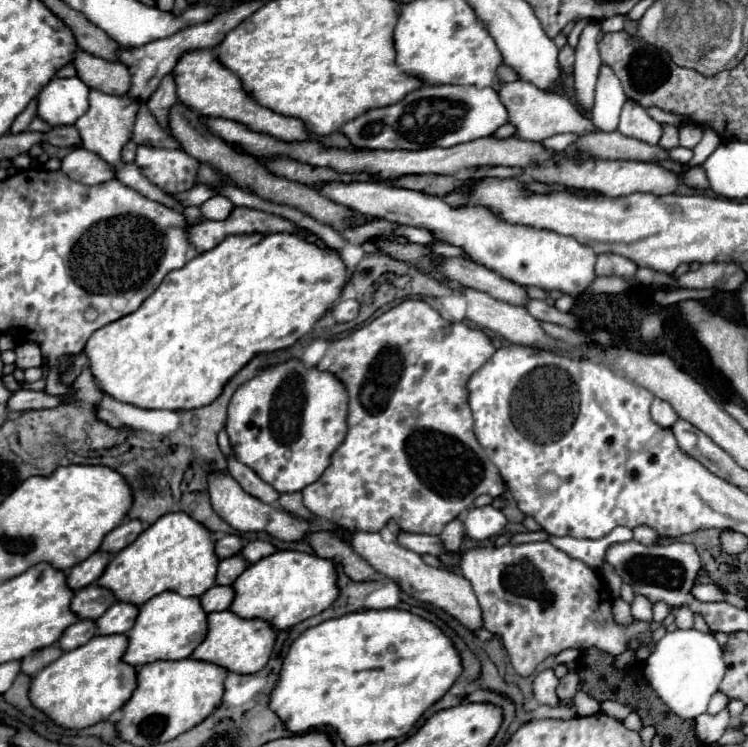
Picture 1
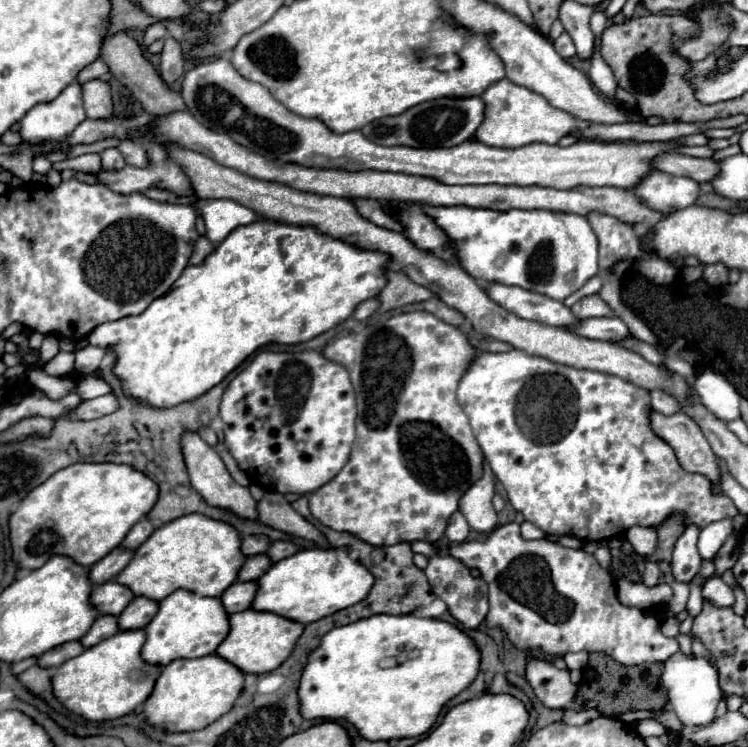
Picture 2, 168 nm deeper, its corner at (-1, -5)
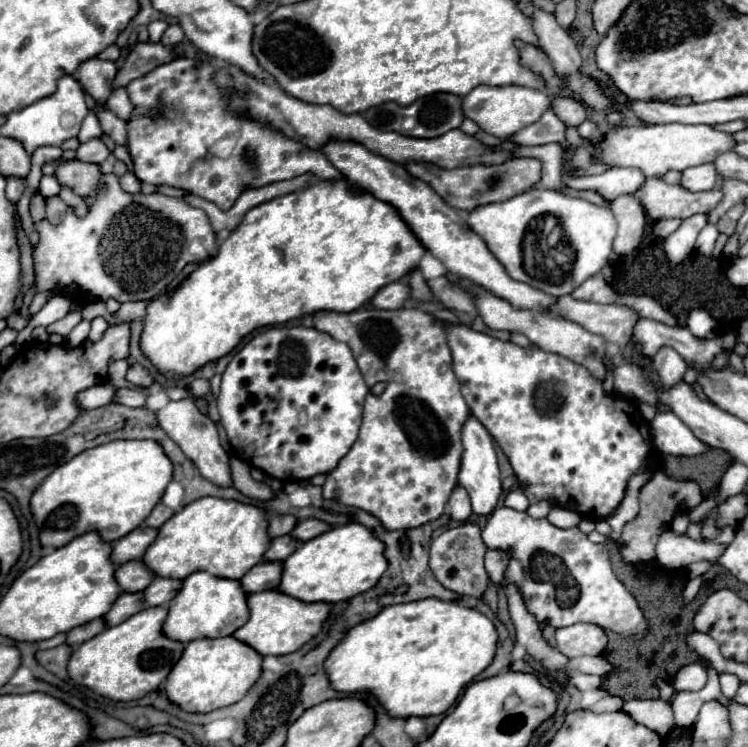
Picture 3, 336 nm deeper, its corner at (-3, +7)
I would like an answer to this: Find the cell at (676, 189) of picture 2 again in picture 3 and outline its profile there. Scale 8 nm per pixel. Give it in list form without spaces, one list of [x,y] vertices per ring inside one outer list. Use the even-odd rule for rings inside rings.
[[[701,164],[691,166],[681,172],[681,186],[689,192],[701,192],[701,190],[713,190],[717,186],[717,172],[713,164]]]

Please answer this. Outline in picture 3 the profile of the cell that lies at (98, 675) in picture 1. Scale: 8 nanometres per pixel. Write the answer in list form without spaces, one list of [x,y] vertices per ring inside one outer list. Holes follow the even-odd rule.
[[[165,606],[145,608],[125,622],[105,628],[95,638],[79,644],[67,664],[69,678],[75,684],[85,686],[95,694],[115,702],[139,700],[145,694],[157,690],[185,648],[185,644],[173,642],[161,634],[165,616]]]

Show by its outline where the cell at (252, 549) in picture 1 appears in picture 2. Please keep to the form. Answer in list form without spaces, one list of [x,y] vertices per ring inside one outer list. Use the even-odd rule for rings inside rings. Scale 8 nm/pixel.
[[[273,542],[271,548],[267,550],[267,556],[269,556],[273,562],[279,562],[279,560],[283,560],[283,558],[287,558],[287,556],[293,556],[297,550],[299,550],[299,548],[297,548],[297,544],[293,544],[293,542]]]

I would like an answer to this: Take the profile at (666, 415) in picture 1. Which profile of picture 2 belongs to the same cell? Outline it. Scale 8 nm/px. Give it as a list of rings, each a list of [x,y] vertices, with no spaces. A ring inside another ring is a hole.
[[[651,390],[651,408],[665,414],[665,416],[671,416],[675,412],[679,412],[679,402],[675,396],[671,396],[669,392],[665,390]]]

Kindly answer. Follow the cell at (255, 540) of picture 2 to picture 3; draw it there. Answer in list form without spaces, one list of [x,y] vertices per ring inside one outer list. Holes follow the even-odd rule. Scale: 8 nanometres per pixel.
[[[275,516],[275,518],[269,520],[267,534],[269,534],[269,538],[277,538],[277,536],[283,536],[283,534],[289,534],[295,524],[297,524],[295,516]]]

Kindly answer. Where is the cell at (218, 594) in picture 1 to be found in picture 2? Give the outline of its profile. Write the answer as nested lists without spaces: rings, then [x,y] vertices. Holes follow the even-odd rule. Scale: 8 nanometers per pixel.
[[[235,582],[233,586],[229,586],[221,596],[225,610],[229,614],[235,614],[235,612],[251,608],[251,602],[257,594],[257,588],[259,588],[257,582]]]

